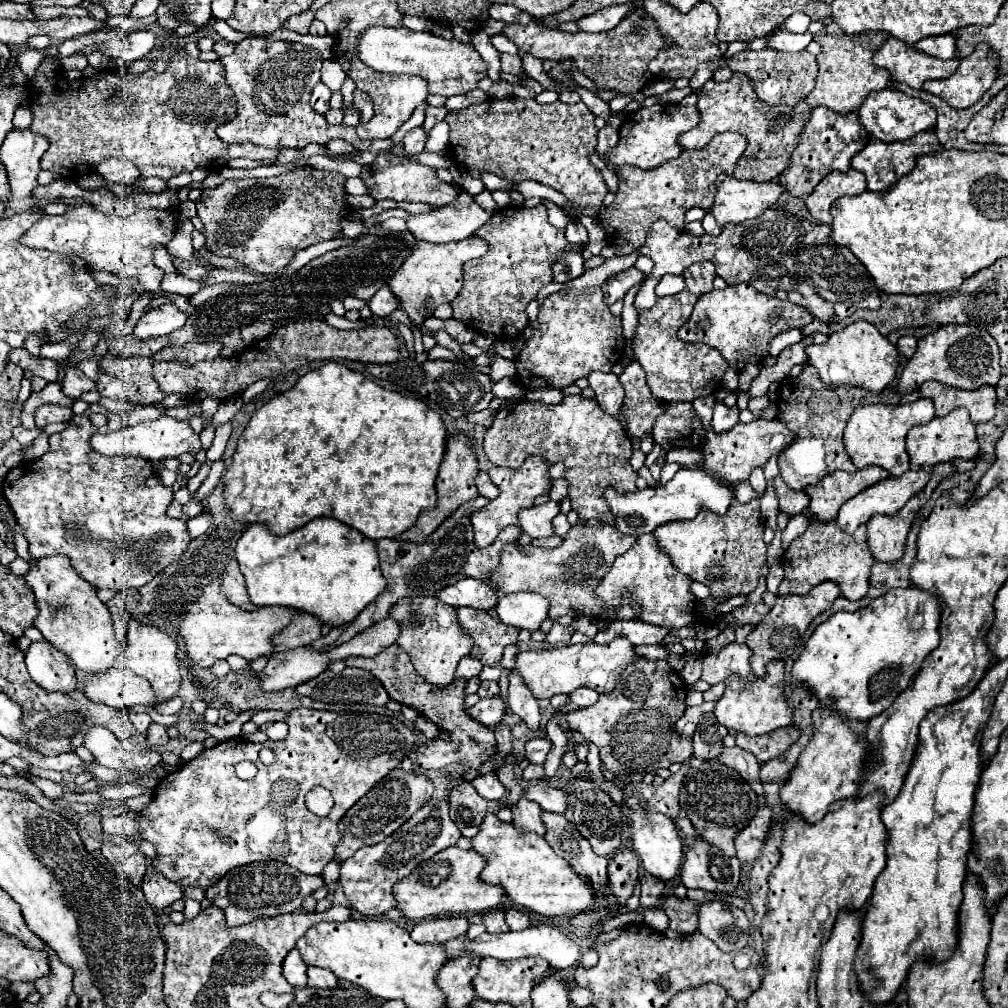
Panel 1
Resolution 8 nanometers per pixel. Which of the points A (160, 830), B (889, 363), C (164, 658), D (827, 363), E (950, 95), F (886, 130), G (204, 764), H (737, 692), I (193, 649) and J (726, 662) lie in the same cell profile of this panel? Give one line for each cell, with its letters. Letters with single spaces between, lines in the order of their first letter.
A G
B D
C
E
F
H
I
J

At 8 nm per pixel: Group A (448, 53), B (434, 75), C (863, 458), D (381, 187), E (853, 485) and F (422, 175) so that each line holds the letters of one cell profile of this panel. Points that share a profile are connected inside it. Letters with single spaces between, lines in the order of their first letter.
A B
C
D F
E

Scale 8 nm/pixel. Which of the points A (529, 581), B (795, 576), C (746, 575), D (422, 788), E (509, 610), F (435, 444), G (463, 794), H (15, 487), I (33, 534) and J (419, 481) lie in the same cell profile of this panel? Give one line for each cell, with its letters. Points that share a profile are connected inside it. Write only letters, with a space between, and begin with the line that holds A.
A
B
C
D
E
F J
G
H I

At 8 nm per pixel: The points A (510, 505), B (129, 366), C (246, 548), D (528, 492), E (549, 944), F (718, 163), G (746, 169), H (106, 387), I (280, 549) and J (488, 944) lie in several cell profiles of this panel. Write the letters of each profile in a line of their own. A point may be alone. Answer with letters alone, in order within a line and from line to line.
A D
B H
C I
E J
F
G

